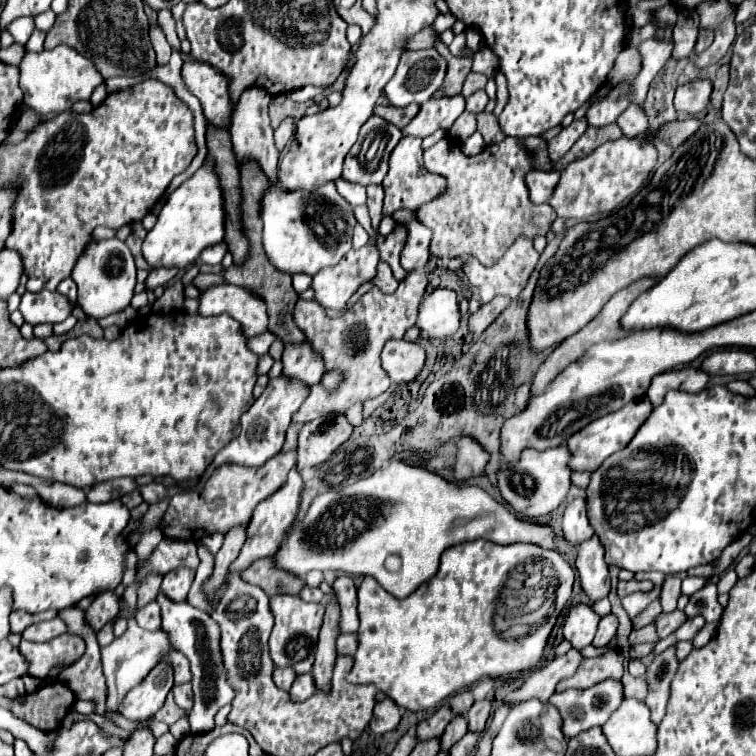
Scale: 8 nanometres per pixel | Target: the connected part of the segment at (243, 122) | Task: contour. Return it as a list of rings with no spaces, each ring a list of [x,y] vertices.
[[[249,88],[241,94],[239,102],[233,106],[231,112],[231,140],[233,140],[233,150],[237,156],[237,162],[243,162],[245,158],[255,158],[261,168],[265,168],[265,174],[273,182],[277,178],[277,162],[279,162],[279,150],[275,148],[275,138],[273,138],[273,128],[269,120],[269,102],[271,96],[263,88]]]

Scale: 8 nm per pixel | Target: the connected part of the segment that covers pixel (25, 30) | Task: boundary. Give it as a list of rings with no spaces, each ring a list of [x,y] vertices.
[[[31,16],[15,18],[15,20],[7,26],[7,30],[11,32],[11,36],[15,38],[15,42],[17,42],[17,44],[25,44],[25,42],[29,40],[31,32],[35,30],[35,22],[33,22],[33,18],[31,18]]]

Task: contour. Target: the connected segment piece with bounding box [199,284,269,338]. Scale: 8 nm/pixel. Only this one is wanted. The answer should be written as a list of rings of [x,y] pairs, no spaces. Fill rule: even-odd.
[[[219,284],[211,286],[201,294],[199,314],[203,316],[217,316],[227,312],[231,318],[243,324],[245,336],[257,336],[267,330],[269,314],[265,300],[253,294],[249,288],[233,286],[233,284]]]

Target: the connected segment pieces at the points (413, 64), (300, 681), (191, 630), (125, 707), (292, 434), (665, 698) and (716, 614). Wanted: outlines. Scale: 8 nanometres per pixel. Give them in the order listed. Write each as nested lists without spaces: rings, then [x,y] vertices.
[[[435,48],[405,52],[401,56],[401,66],[397,66],[397,74],[385,86],[389,104],[423,104],[441,88],[445,72],[447,62]]]
[[[301,674],[301,676],[297,676],[297,680],[293,682],[293,686],[291,686],[291,690],[289,690],[289,696],[291,696],[293,700],[297,700],[297,702],[303,702],[303,700],[311,698],[315,690],[317,690],[317,688],[315,688],[315,682],[313,682],[313,674]]]
[[[161,592],[157,594],[157,604],[161,606],[163,630],[169,630],[169,636],[175,638],[173,646],[177,646],[177,650],[183,652],[191,662],[191,670],[193,670],[191,684],[195,694],[195,706],[193,712],[189,712],[191,732],[193,734],[209,732],[215,726],[213,718],[217,710],[233,700],[233,688],[227,684],[227,674],[225,668],[221,666],[221,652],[217,650],[217,624],[211,620],[211,616],[189,606],[189,602],[173,602]]]
[[[159,662],[147,678],[133,688],[121,704],[121,714],[133,722],[153,716],[165,702],[165,696],[173,688],[173,668],[167,662]]]
[[[291,423],[286,432],[285,442],[281,452],[287,452],[297,448],[298,431],[303,427],[300,423]]]
[[[677,644],[669,646],[665,652],[657,654],[653,662],[647,668],[647,684],[649,684],[649,694],[645,698],[645,704],[649,706],[653,720],[659,724],[667,712],[667,702],[669,702],[669,684],[679,668],[679,658],[677,658]]]
[[[715,584],[703,586],[699,592],[695,592],[689,598],[689,604],[685,606],[685,614],[689,620],[695,616],[703,616],[703,618],[707,618],[707,622],[719,622],[721,612],[723,612],[723,606],[717,600]]]

